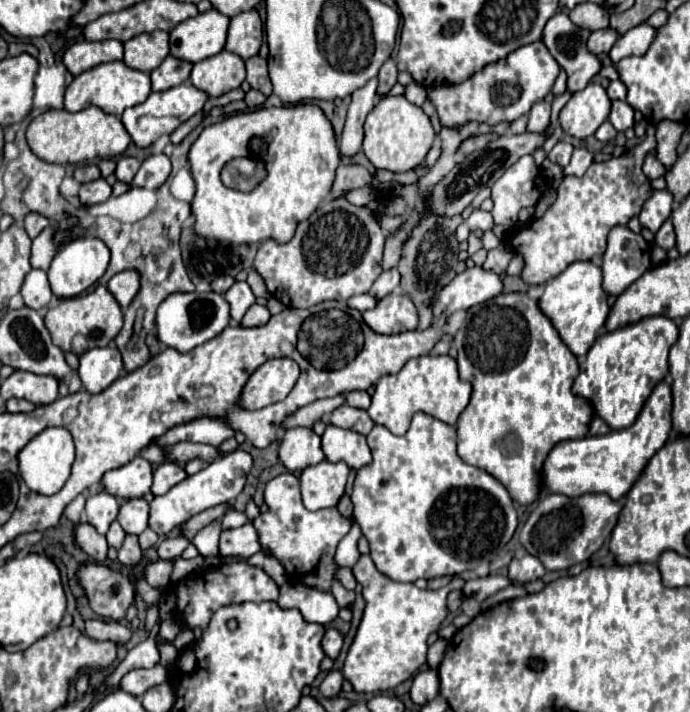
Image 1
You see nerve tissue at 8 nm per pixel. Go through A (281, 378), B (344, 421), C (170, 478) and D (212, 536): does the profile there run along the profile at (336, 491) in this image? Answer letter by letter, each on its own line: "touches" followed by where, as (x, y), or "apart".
A: apart
B: apart
C: apart
D: apart

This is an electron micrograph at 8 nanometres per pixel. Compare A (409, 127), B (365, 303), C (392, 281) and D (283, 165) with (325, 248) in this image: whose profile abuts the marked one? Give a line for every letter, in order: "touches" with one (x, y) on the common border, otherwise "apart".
A: apart
B: touches (355, 294)
C: touches (374, 281)
D: touches (296, 226)

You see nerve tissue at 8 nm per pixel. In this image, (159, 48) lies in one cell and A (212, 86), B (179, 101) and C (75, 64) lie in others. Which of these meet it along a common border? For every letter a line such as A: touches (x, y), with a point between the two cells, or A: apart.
A: apart
B: apart
C: touches (122, 51)

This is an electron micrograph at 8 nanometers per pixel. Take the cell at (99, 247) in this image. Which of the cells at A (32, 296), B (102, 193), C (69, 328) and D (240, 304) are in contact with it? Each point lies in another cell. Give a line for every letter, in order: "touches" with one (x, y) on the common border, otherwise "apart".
A: touches (50, 285)
B: apart
C: touches (69, 297)
D: apart

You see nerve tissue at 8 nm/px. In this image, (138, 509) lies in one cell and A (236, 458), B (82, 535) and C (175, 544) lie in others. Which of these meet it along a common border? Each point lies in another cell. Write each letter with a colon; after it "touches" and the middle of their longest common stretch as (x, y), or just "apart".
A: touches (149, 514)
B: apart
C: apart

